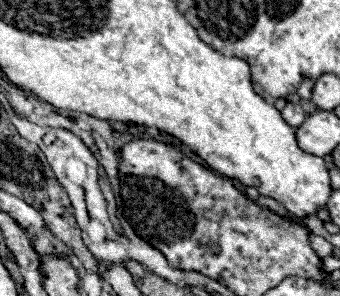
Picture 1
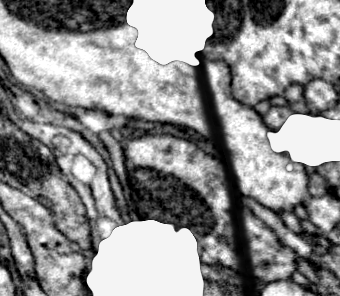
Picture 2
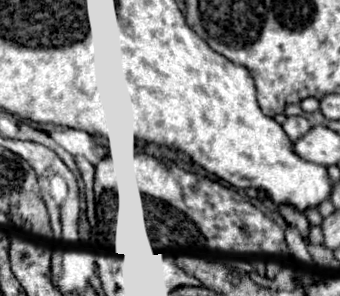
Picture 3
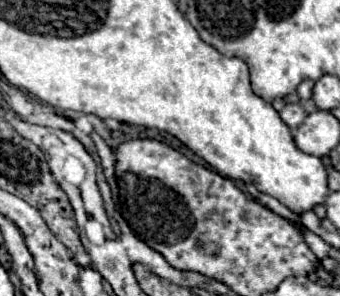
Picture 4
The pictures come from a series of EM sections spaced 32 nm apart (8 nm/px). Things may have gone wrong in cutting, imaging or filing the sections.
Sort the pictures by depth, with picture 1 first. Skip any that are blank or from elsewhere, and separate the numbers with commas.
1, 4, 2, 3

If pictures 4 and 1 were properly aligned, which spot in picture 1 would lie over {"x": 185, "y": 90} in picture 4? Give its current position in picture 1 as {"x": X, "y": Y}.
{"x": 185, "y": 90}

